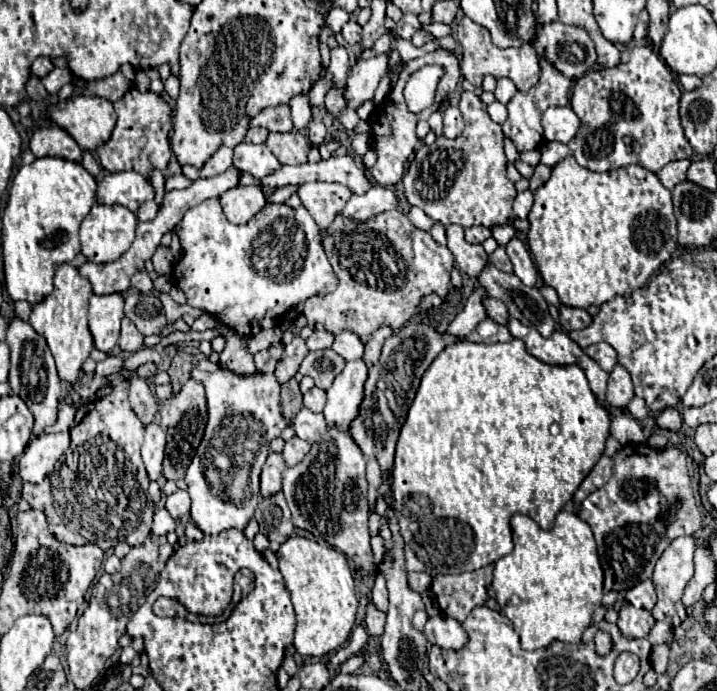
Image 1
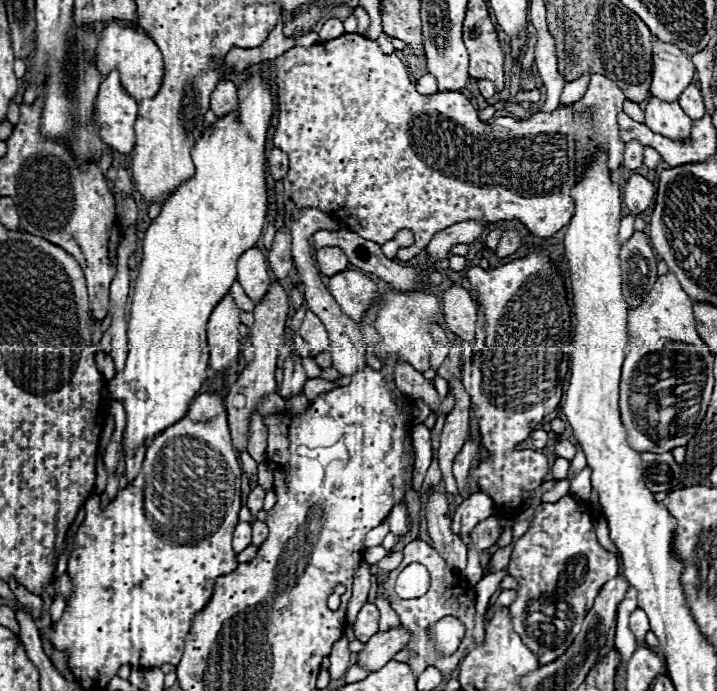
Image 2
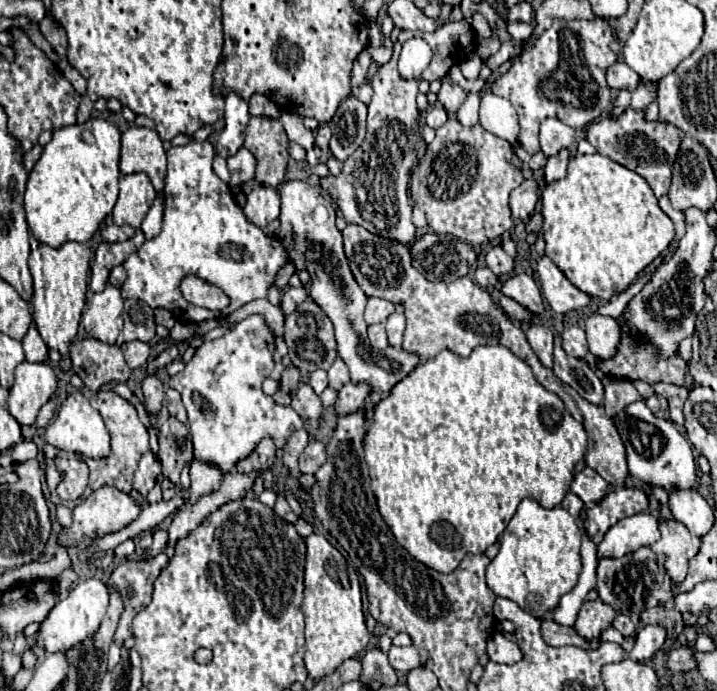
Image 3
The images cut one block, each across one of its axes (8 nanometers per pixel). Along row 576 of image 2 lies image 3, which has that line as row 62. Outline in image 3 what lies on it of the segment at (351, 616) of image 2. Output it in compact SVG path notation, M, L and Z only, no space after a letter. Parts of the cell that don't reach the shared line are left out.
M362 50L362 54L356 58L354 68L352 68L352 90L354 90L354 92L356 92L358 86L366 80L368 66L370 66L370 54L368 54L368 50Z

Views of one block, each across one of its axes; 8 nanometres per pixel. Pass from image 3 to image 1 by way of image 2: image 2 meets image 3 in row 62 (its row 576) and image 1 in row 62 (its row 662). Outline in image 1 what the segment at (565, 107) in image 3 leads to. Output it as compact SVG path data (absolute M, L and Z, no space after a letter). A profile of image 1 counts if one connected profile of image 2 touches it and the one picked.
M540 60L542 66L542 76L538 80L538 84L534 88L530 88L528 92L516 92L512 96L512 100L508 102L508 118L502 124L504 134L514 142L514 146L518 148L518 152L526 152L526 150L534 150L544 142L544 134L542 134L542 124L540 118L544 114L546 108L550 106L570 106L570 88L572 88L572 80L562 76L552 64L548 64L546 60Z

